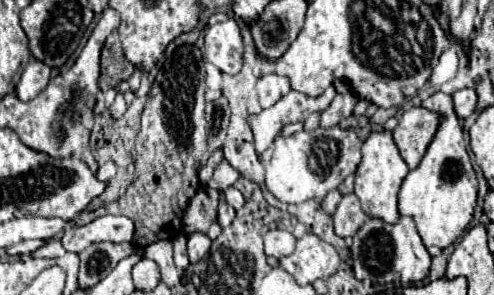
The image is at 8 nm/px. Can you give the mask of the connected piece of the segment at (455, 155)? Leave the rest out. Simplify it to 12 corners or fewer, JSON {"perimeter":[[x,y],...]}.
{"perimeter":[[453,100],[423,108],[439,128],[399,190],[427,248],[463,236],[477,205]]}

